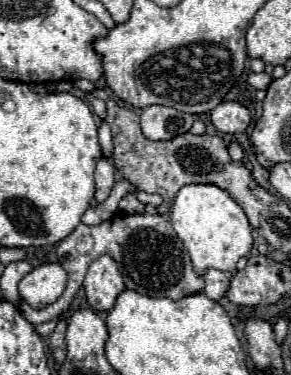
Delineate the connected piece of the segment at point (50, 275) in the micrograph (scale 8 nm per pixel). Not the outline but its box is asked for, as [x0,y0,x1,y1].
[18,263,66,309]

